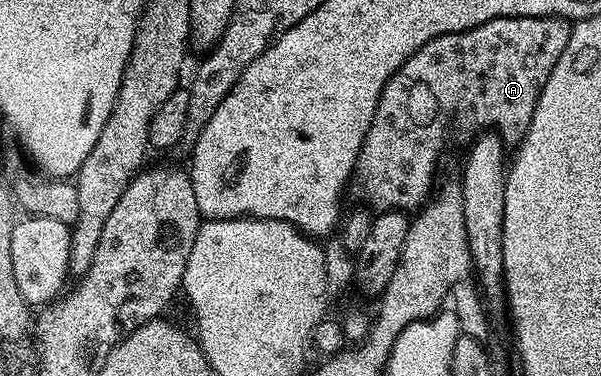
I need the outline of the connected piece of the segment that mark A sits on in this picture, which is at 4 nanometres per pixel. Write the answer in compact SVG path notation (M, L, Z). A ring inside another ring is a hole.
M497 17L462 33L445 33L424 43L424 47L416 50L388 79L360 147L356 185L358 181L366 196L365 204L378 211L421 209L435 188L438 156L453 121L462 129L493 131L506 143L521 141L532 123L540 91L544 91L548 75L552 75L556 59L560 59L564 47L568 47L571 28L571 22L561 17Z

